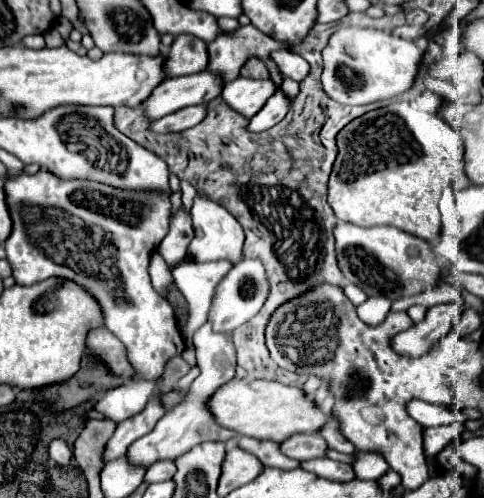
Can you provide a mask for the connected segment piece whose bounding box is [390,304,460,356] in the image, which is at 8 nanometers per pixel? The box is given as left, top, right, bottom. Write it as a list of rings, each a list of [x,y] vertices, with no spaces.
[[[438,304],[428,308],[426,318],[422,322],[412,324],[408,330],[398,332],[392,340],[390,346],[396,354],[400,356],[424,356],[436,342],[446,336],[454,322],[460,316],[460,306],[458,304]]]

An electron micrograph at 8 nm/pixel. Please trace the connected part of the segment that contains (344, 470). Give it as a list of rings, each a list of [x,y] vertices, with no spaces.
[[[314,458],[314,460],[306,460],[300,464],[304,470],[310,470],[322,478],[328,478],[328,480],[342,480],[342,482],[348,482],[354,478],[354,472],[352,472],[352,466],[350,464],[342,464],[342,462],[334,462],[334,460],[328,460],[328,458]]]

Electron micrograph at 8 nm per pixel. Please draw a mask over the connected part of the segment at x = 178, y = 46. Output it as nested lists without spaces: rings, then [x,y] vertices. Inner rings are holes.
[[[180,34],[170,48],[170,54],[164,58],[164,74],[172,78],[198,74],[200,70],[206,70],[206,66],[206,42],[200,42],[200,38],[192,34]]]

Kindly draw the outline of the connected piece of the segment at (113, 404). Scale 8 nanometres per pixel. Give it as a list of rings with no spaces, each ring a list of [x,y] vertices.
[[[128,380],[98,394],[92,408],[106,420],[120,424],[124,422],[124,418],[132,418],[138,410],[144,410],[144,404],[148,404],[148,398],[156,390],[156,382],[157,380]]]

